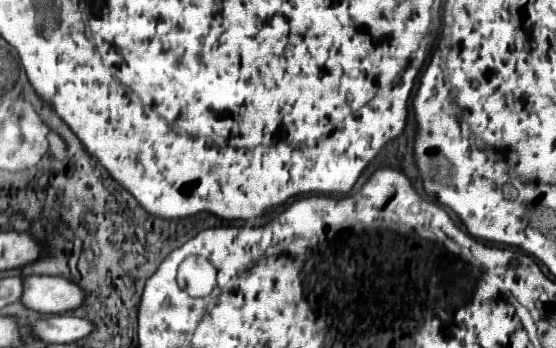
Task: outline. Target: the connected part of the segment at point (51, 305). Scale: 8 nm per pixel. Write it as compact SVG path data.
M25 276L23 294L19 298L19 302L25 308L41 312L41 314L61 314L61 312L81 306L83 300L85 300L85 294L81 294L81 288L73 282L65 282L65 278L61 276Z

